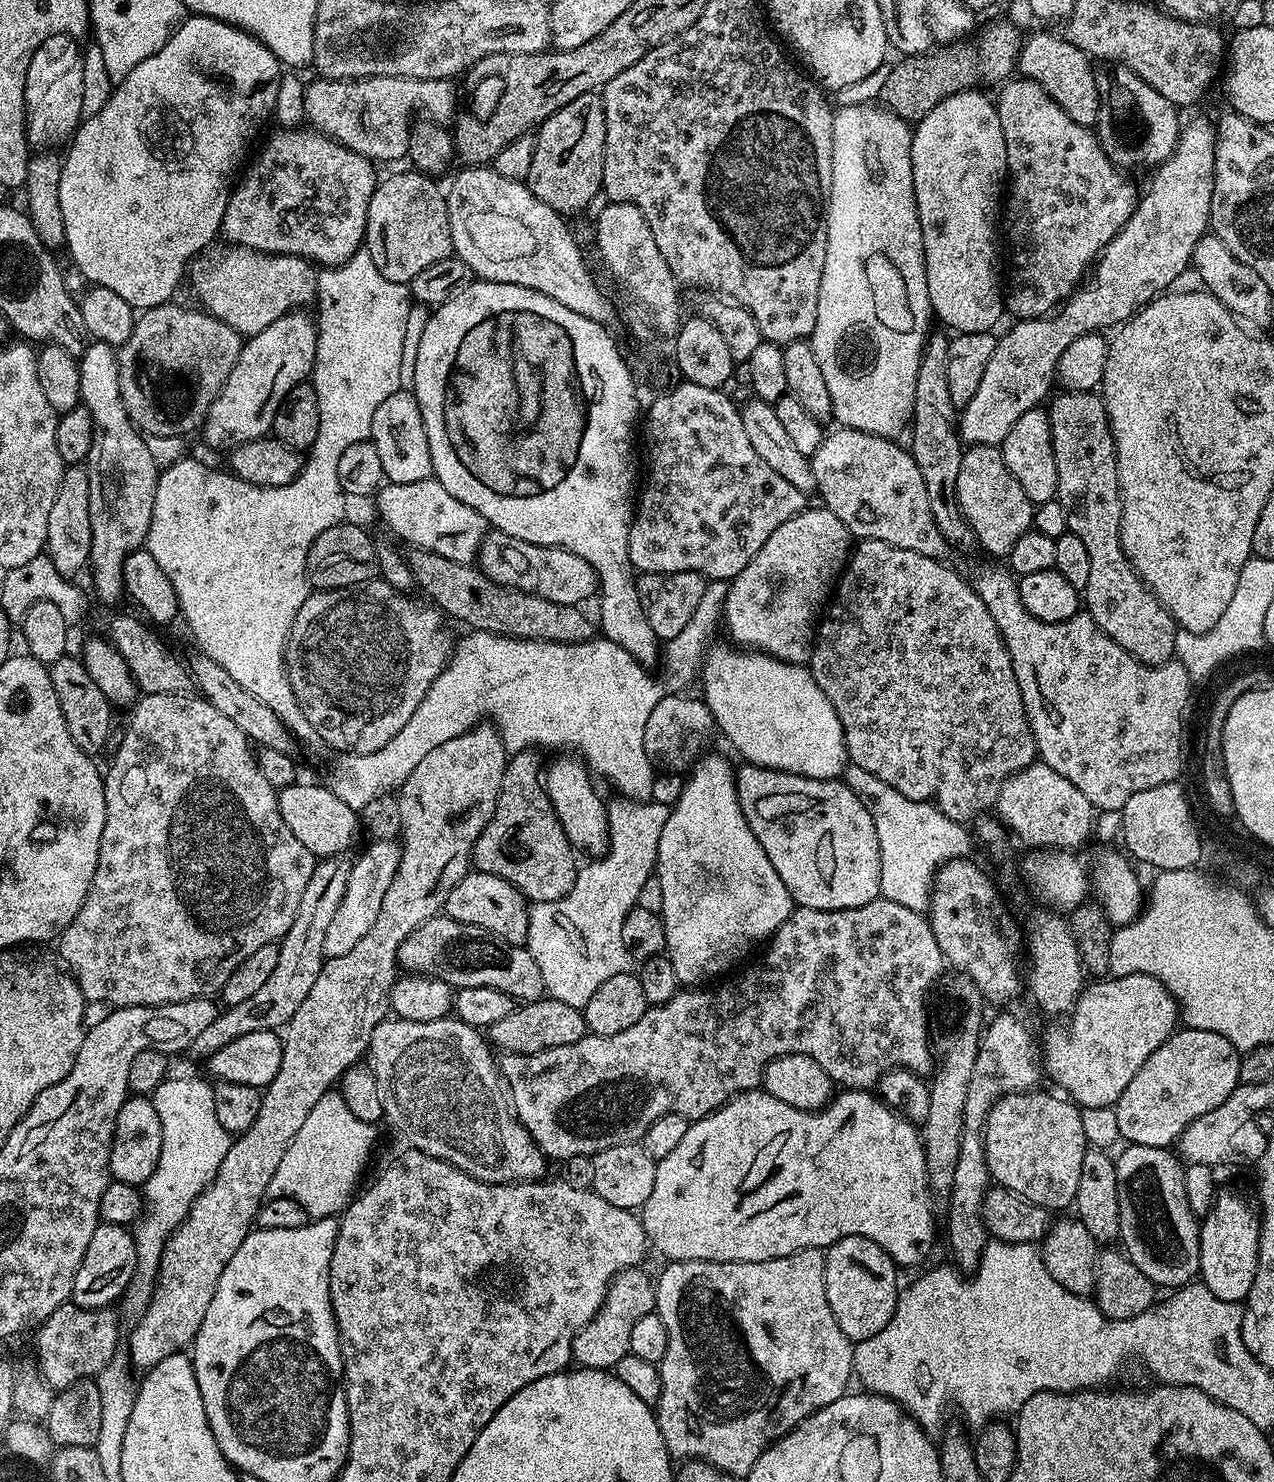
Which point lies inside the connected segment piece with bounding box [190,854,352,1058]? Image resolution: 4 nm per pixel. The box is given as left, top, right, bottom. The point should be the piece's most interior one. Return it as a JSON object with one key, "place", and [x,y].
{"place":[301,956]}

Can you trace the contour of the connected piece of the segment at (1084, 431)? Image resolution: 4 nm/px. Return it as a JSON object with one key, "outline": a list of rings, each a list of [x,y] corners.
{"outline":[[[1061,391],[1061,396],[1051,397],[1052,405],[1047,405],[1048,421],[1052,427],[1052,445],[1054,446],[1054,466],[1058,466],[1058,486],[1056,487],[1056,499],[1062,502],[1062,506],[1068,515],[1068,531],[1078,534],[1082,542],[1086,542],[1086,551],[1090,553],[1090,579],[1082,589],[1082,604],[1087,615],[1097,624],[1107,636],[1114,638],[1122,650],[1129,652],[1135,660],[1141,660],[1143,664],[1165,664],[1167,660],[1173,659],[1176,650],[1176,633],[1178,625],[1174,617],[1168,612],[1167,606],[1160,601],[1152,592],[1151,588],[1140,579],[1139,574],[1132,568],[1127,554],[1120,545],[1120,523],[1122,522],[1122,502],[1120,501],[1120,483],[1118,482],[1118,466],[1116,465],[1116,439],[1112,436],[1112,430],[1108,426],[1108,415],[1104,412],[1104,401],[1095,391]]]}

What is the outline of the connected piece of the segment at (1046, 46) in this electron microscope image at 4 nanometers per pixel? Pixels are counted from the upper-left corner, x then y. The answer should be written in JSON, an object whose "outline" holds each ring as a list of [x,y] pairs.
{"outline":[[[1036,32],[1033,36],[1025,35],[1020,46],[1018,72],[1025,80],[1032,80],[1054,102],[1079,124],[1095,125],[1100,118],[1100,87],[1096,72],[1092,69],[1093,61],[1078,46],[1074,46],[1063,35],[1055,36],[1052,32]]]}

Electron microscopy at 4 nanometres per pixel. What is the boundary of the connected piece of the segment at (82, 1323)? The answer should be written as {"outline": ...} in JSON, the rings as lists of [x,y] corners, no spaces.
{"outline":[[[69,1302],[58,1310],[54,1310],[54,1314],[50,1314],[50,1318],[46,1318],[44,1323],[35,1329],[36,1358],[34,1360],[44,1378],[44,1383],[51,1386],[53,1390],[59,1390],[69,1388],[78,1380],[95,1378],[100,1375],[100,1371],[117,1355],[116,1342],[120,1324],[116,1321],[116,1316],[112,1311],[111,1307],[79,1308],[77,1304]]]}

